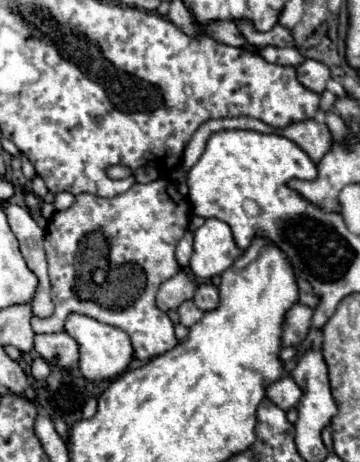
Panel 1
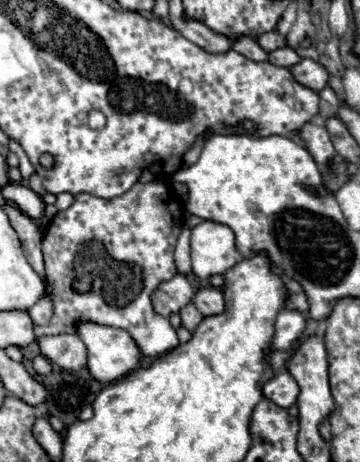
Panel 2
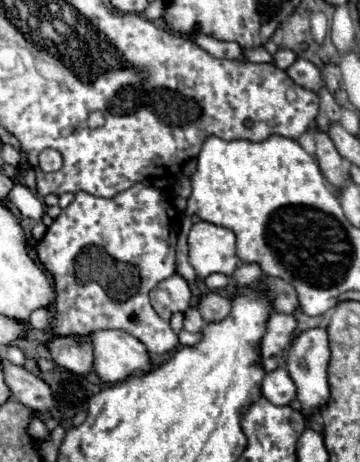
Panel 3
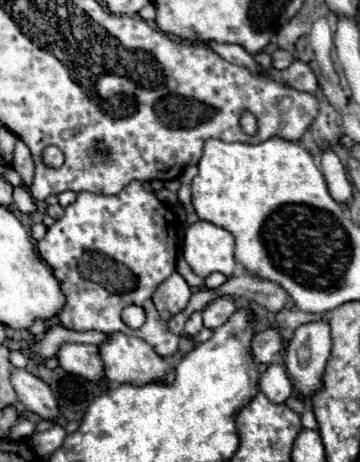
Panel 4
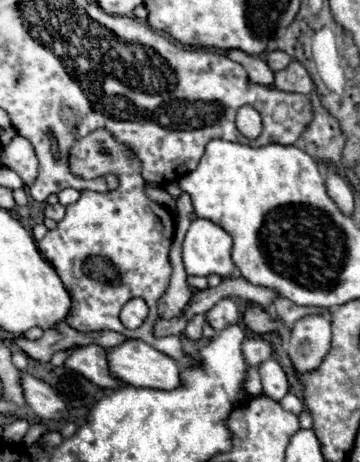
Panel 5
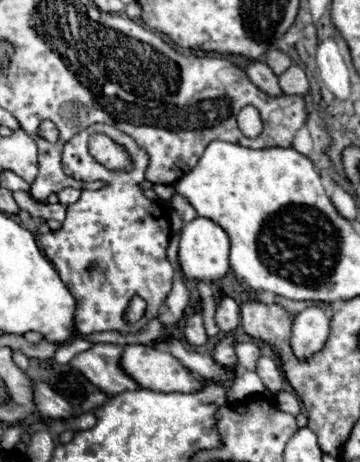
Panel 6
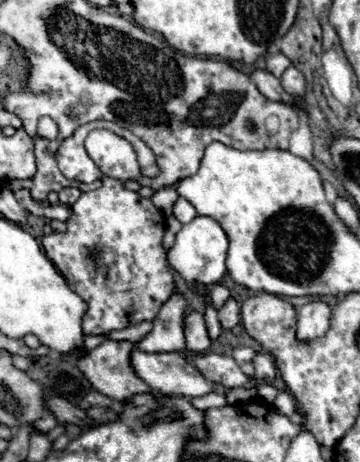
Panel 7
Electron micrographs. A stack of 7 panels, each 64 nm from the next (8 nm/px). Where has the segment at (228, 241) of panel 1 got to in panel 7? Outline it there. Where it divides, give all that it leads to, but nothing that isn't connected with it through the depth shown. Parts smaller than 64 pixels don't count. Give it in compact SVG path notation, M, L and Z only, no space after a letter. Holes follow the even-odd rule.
M196 216L192 222L184 224L182 230L176 234L174 246L168 250L170 266L186 280L204 286L218 284L226 274L226 252L228 252L228 238L220 224L206 216Z

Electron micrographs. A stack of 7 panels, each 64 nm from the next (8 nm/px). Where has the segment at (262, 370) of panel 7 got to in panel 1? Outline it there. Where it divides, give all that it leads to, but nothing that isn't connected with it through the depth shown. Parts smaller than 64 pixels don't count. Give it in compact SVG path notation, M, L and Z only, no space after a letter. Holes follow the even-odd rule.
M286 374L282 376L278 382L270 384L266 390L266 396L284 412L288 412L290 408L294 408L302 396L302 390L296 386L296 382Z

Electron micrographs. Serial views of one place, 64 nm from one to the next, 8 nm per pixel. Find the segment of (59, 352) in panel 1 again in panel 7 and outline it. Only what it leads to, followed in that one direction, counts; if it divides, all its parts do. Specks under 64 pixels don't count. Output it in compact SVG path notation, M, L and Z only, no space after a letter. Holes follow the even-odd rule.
M104 340L100 346L96 346L94 350L86 352L84 356L80 356L80 358L76 360L76 366L82 370L82 374L90 380L90 384L92 384L98 392L102 392L102 394L106 394L106 396L110 396L110 398L114 398L114 400L118 400L118 402L124 402L124 400L128 400L128 398L134 396L134 394L152 392L152 390L148 388L148 384L144 384L144 382L136 376L136 372L132 370L132 366L128 364L128 362L130 362L130 352L132 352L132 348L134 348L132 342Z

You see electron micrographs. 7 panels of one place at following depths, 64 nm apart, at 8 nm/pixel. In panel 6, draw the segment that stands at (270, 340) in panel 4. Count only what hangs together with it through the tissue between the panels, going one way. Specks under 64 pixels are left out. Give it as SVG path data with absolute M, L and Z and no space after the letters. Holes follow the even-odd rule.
M244 342L236 346L236 354L238 354L238 364L244 366L246 370L254 370L258 358L262 356L260 348L254 342Z

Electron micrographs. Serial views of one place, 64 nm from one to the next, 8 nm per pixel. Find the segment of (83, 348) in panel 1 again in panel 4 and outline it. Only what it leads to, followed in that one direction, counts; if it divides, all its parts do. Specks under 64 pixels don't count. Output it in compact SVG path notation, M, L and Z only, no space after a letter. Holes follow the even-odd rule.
M112 332L108 338L98 346L100 358L104 364L104 376L110 382L128 382L128 384L148 384L148 382L172 382L174 370L168 360L158 356L144 340L136 336L126 336L122 332Z

